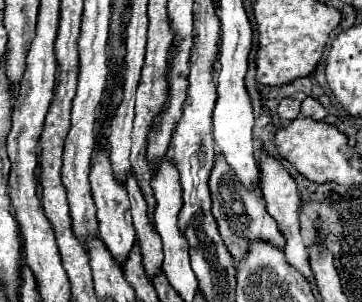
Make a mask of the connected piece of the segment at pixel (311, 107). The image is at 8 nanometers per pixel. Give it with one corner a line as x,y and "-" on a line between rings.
306,98
302,102
302,116
310,116
314,120
324,120
328,116
328,110
314,98

